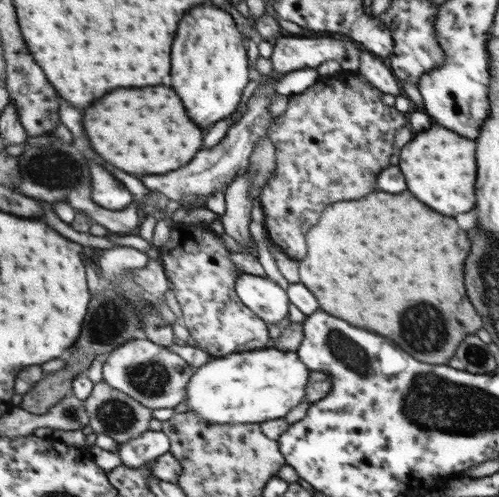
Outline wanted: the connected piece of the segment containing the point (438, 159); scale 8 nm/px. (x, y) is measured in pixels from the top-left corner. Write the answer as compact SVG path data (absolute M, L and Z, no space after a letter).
M433 124L429 130L419 132L409 144L403 146L399 150L399 170L405 176L407 190L415 194L419 202L427 202L427 206L439 214L455 216L471 210L475 204L475 142L461 138L443 126Z

